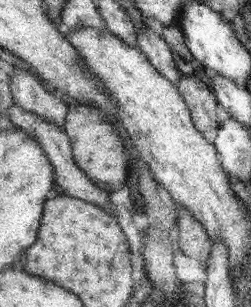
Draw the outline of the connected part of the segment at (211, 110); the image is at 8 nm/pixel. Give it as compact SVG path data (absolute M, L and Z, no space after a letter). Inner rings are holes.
M184 75L177 87L180 94L185 97L188 107L191 107L194 124L200 132L218 131L222 127L216 113L218 100L212 93L213 89L194 75Z

